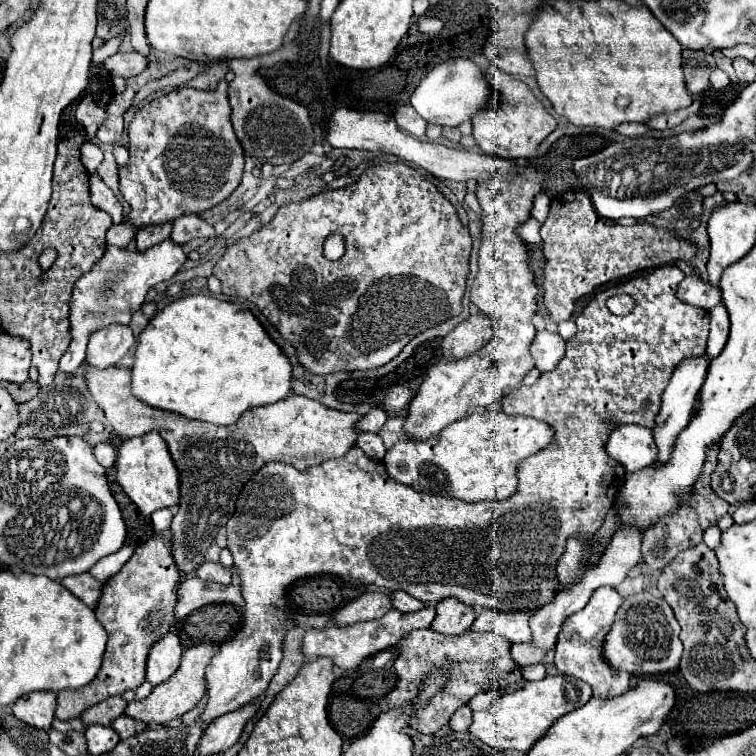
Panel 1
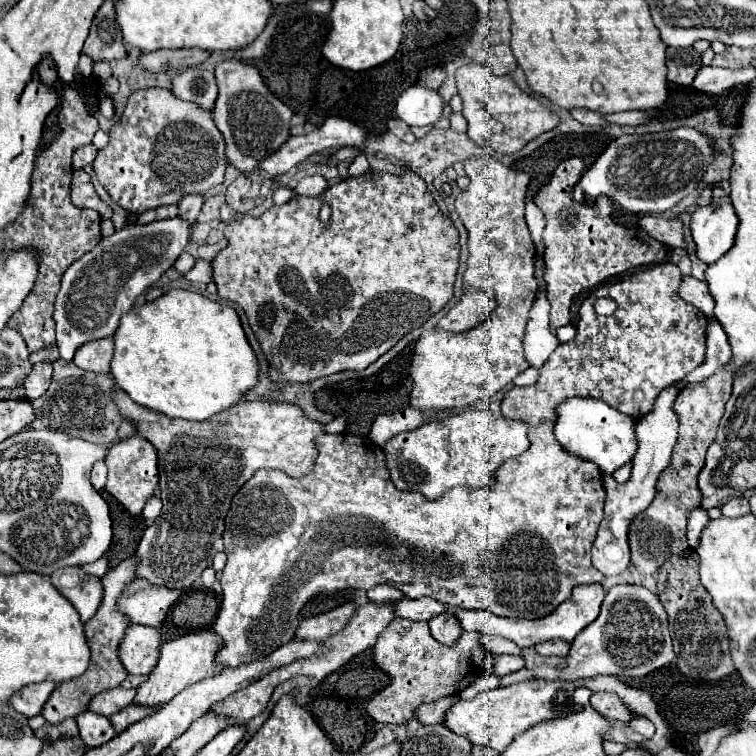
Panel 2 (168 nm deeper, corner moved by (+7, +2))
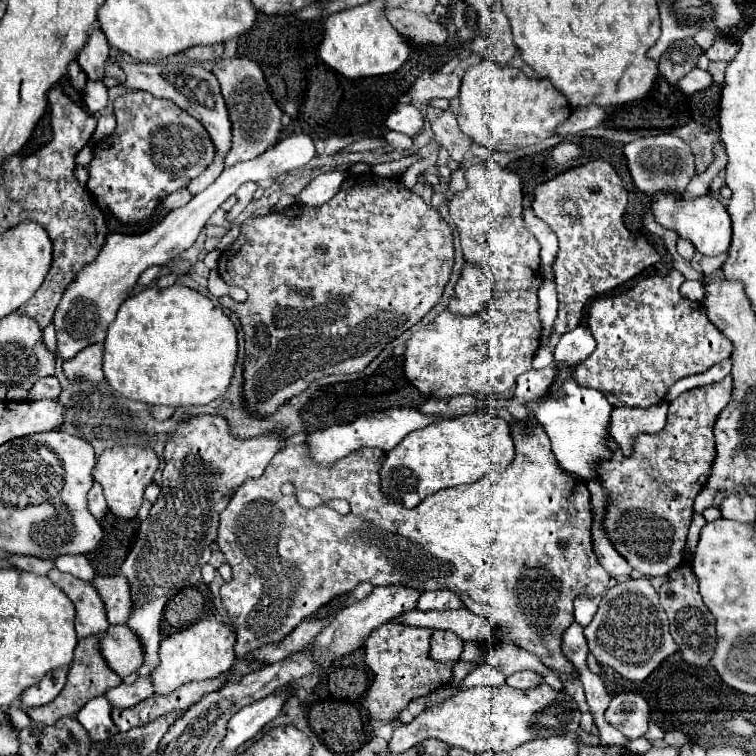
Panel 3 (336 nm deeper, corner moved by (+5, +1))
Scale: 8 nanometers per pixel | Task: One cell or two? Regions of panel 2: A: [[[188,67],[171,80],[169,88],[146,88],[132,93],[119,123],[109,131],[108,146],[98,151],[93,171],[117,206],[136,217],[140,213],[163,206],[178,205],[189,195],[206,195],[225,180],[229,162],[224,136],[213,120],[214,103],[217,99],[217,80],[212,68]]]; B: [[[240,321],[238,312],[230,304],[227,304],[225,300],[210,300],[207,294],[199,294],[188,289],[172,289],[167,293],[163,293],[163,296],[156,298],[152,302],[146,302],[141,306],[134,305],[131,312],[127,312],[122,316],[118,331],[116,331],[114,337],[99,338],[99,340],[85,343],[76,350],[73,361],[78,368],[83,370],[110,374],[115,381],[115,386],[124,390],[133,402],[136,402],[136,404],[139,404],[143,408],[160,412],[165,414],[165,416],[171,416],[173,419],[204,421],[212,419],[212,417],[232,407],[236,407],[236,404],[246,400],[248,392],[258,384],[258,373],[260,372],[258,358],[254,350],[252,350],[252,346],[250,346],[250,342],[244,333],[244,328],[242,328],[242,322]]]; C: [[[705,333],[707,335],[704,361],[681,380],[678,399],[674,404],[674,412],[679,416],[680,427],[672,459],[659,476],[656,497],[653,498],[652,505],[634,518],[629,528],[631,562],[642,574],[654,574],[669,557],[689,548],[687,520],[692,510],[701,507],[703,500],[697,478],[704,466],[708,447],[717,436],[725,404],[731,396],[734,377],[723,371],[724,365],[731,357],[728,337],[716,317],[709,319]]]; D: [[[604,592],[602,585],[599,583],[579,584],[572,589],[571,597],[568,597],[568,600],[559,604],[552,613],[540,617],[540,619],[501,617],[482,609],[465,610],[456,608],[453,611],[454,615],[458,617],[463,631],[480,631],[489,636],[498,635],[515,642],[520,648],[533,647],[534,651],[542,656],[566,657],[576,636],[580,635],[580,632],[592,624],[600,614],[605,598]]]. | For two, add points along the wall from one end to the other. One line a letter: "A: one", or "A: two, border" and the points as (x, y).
A: two, border (171, 88), (171, 91), (181, 99), (193, 101), (204, 108), (212, 110)
B: two, border (114, 337), (113, 356), (109, 364), (110, 373)
C: two, border (722, 369), (719, 368), (714, 373), (695, 383), (686, 383), (680, 386)
D: two, border (570, 643), (557, 639), (554, 641), (547, 640), (541, 641), (533, 647)

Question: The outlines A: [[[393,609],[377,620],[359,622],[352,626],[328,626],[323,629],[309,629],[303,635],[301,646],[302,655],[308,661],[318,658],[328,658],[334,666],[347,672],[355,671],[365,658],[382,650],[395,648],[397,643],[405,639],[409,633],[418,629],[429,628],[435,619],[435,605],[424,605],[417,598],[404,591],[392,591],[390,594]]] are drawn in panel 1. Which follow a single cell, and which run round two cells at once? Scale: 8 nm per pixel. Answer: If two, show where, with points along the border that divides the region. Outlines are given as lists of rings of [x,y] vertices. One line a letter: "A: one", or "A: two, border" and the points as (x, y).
A: two, border (424, 606), (405, 612), (396, 608), (393, 609)

